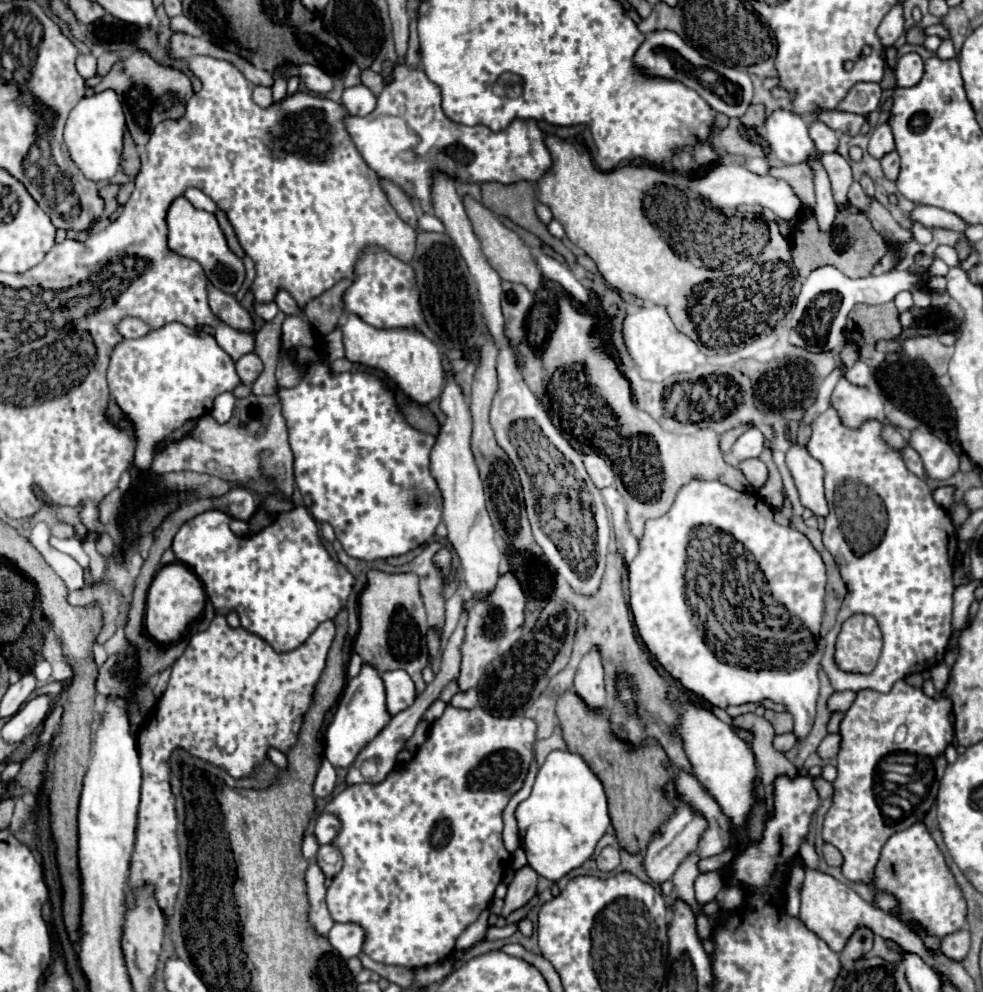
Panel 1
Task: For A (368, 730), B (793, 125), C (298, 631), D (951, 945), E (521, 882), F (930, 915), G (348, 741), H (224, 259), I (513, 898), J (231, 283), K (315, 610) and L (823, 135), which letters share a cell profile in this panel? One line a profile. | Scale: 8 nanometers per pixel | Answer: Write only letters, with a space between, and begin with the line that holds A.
A G
B
C K
D
E I
F
H J
L

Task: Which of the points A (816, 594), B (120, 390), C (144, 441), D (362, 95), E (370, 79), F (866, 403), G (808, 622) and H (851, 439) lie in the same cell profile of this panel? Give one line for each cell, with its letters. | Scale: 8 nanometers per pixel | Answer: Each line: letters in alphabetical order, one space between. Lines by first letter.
A G
B C
D
E
F
H

